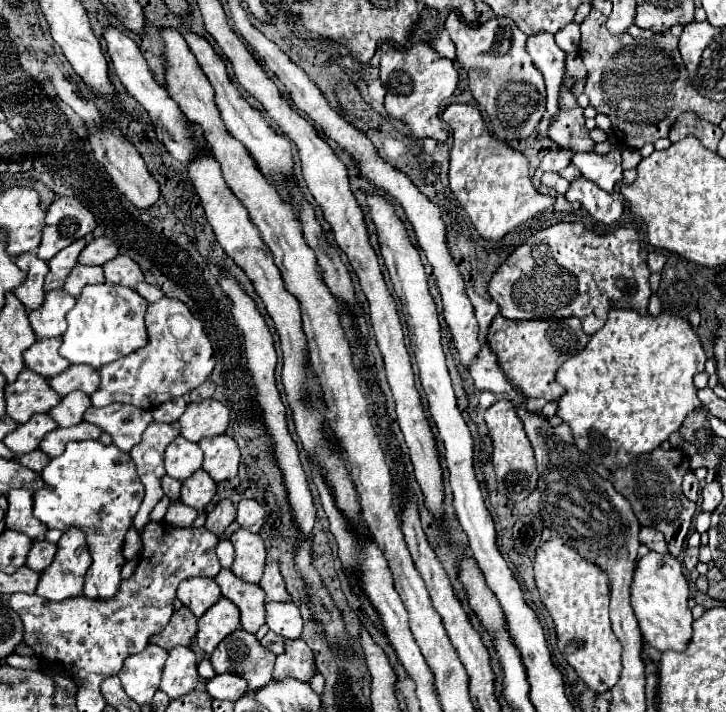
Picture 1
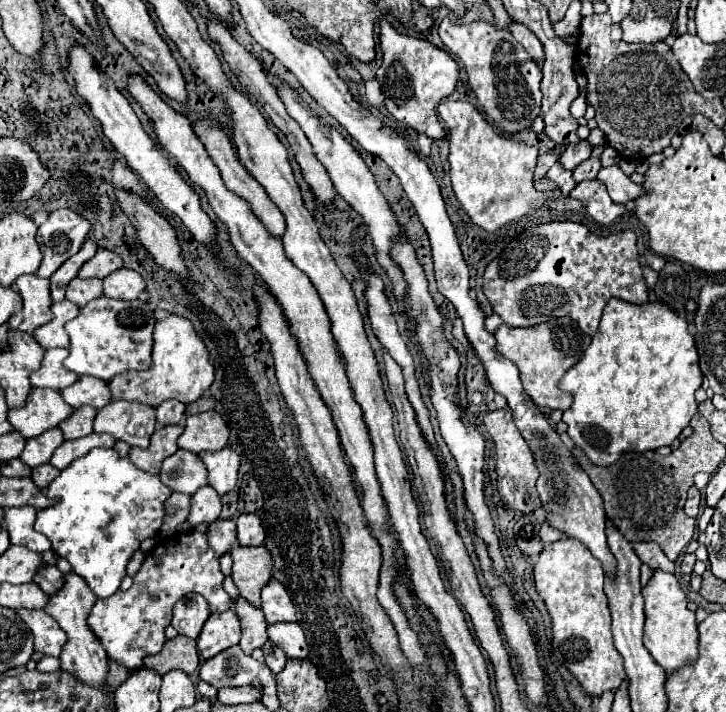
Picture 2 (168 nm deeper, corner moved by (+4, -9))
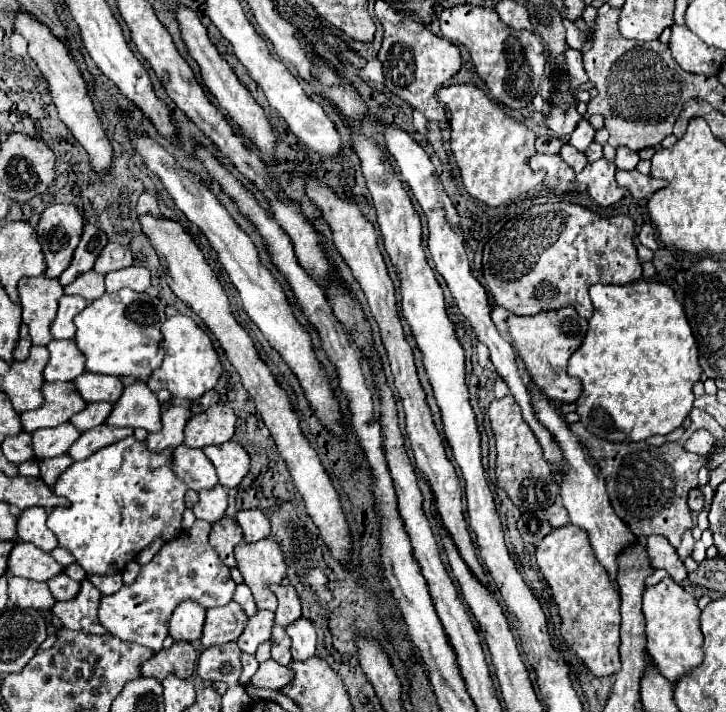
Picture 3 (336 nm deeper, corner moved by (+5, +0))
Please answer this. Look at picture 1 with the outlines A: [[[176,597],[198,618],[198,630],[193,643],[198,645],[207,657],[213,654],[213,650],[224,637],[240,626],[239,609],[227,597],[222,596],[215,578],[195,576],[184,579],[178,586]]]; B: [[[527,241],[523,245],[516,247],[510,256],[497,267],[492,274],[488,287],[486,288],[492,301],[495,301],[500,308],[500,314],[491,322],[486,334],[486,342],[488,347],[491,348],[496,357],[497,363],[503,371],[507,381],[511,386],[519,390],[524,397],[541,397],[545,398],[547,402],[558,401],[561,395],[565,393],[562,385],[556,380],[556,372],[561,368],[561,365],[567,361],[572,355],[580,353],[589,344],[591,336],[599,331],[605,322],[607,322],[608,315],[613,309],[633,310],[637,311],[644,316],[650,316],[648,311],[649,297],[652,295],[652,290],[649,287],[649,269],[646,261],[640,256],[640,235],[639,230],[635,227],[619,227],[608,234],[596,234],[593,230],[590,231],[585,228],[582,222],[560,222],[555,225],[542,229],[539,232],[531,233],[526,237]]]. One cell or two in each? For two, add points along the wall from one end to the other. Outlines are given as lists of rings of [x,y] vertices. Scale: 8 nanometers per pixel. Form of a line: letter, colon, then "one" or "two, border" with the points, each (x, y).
A: two, border (221, 595), (210, 607), (198, 618)
B: two, border (499, 314), (517, 320), (556, 319), (572, 315), (579, 320), (583, 331), (590, 336)

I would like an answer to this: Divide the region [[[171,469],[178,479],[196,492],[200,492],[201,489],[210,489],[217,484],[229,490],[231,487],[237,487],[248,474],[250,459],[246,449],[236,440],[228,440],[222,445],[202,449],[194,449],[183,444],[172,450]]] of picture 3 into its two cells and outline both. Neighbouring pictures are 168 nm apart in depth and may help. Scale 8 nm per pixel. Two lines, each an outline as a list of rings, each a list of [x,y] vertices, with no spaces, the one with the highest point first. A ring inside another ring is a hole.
[[[228,440],[222,445],[202,448],[206,457],[214,465],[219,484],[229,490],[237,487],[250,470],[250,459],[246,449],[236,442]]]
[[[179,445],[172,450],[171,469],[189,489],[200,492],[219,484],[214,465],[202,449]]]

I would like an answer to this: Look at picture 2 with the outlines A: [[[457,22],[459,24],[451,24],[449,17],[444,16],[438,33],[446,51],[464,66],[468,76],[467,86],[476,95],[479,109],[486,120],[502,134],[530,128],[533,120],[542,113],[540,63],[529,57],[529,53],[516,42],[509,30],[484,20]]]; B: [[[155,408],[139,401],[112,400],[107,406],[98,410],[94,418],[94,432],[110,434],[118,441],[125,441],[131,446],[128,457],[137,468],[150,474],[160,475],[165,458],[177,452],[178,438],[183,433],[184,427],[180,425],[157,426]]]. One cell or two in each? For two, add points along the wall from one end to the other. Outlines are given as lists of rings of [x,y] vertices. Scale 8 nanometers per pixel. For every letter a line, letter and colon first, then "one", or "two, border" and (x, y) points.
A: one
B: two, border (157, 426), (150, 436), (147, 446), (131, 447)

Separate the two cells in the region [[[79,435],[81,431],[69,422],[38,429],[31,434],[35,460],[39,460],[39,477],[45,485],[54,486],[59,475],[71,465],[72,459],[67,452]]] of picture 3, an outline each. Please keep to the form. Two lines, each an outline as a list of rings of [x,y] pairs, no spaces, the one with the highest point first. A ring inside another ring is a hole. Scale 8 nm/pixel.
[[[66,422],[57,427],[38,429],[31,434],[35,460],[42,460],[67,454],[69,446],[78,439],[81,431]]]
[[[68,454],[39,460],[40,476],[45,485],[54,486],[59,475],[72,463]]]

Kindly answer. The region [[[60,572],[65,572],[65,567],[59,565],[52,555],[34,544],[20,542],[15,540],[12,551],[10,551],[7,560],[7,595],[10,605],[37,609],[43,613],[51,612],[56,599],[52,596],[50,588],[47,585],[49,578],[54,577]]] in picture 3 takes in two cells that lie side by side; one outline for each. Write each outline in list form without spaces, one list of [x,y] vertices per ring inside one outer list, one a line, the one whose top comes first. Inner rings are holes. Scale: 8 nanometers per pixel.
[[[15,540],[7,560],[7,576],[47,582],[60,572],[65,572],[65,567],[59,565],[50,553],[42,551],[34,544]]]
[[[7,576],[7,595],[10,605],[37,609],[43,613],[51,612],[52,606],[56,603],[47,582],[23,579],[18,576]]]

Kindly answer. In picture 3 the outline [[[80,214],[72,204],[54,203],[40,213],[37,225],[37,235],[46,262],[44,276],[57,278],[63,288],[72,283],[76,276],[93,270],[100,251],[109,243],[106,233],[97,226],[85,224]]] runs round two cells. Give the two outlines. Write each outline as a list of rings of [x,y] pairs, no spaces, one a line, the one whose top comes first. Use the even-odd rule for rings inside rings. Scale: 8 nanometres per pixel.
[[[72,204],[49,205],[37,225],[37,235],[46,262],[44,276],[60,277],[71,263],[74,251],[82,237],[85,222]]]
[[[90,223],[85,224],[70,265],[57,278],[61,287],[64,288],[72,283],[75,277],[81,273],[93,270],[94,262],[107,243],[109,243],[109,240],[104,231]]]

